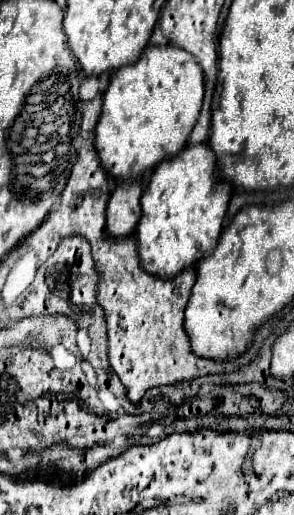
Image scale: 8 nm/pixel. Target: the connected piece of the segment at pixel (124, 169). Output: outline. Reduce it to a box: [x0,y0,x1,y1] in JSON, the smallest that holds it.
[96,45,204,179]

